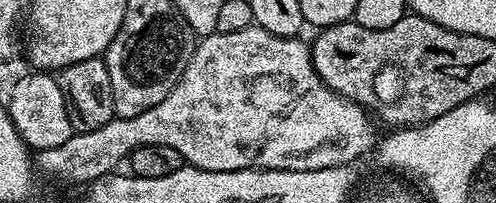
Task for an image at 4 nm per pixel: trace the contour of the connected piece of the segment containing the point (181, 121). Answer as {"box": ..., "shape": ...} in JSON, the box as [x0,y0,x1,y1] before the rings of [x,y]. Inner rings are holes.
{"box":[34,23,378,187],"shape":[[[255,23],[242,31],[209,33],[207,37],[199,38],[186,71],[182,71],[182,79],[178,79],[178,83],[172,88],[170,95],[166,95],[166,99],[162,99],[162,103],[158,103],[158,107],[150,107],[150,111],[142,111],[142,115],[134,115],[133,117],[113,116],[110,123],[106,123],[102,127],[94,127],[94,131],[86,131],[85,133],[73,132],[72,137],[66,139],[66,143],[61,143],[58,147],[39,150],[34,157],[35,168],[43,176],[45,173],[46,176],[53,177],[56,181],[65,181],[68,185],[81,185],[81,187],[84,187],[98,180],[99,177],[106,176],[107,173],[117,172],[139,145],[174,147],[174,151],[178,151],[178,155],[182,155],[185,163],[192,165],[195,169],[205,169],[206,171],[246,171],[247,169],[322,171],[326,167],[351,166],[353,164],[352,161],[358,160],[363,153],[368,153],[371,149],[373,152],[374,146],[378,141],[376,129],[372,126],[371,119],[368,118],[369,110],[363,105],[358,105],[356,102],[338,95],[333,89],[326,87],[326,83],[322,83],[318,71],[314,71],[312,66],[312,50],[307,44],[303,45],[302,42],[303,40],[295,37],[270,35],[270,31],[261,29]]]}

